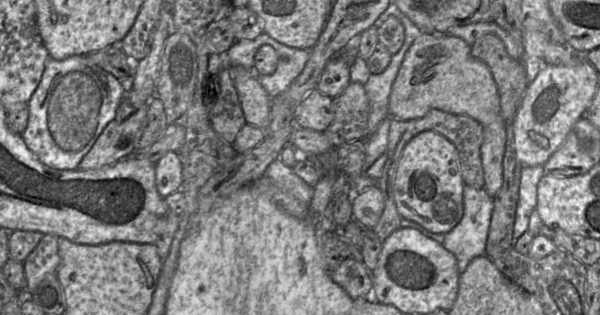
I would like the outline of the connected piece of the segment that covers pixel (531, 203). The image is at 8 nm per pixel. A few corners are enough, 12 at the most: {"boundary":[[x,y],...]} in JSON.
{"boundary":[[541,165],[522,168],[514,241],[528,230],[537,203]]}

